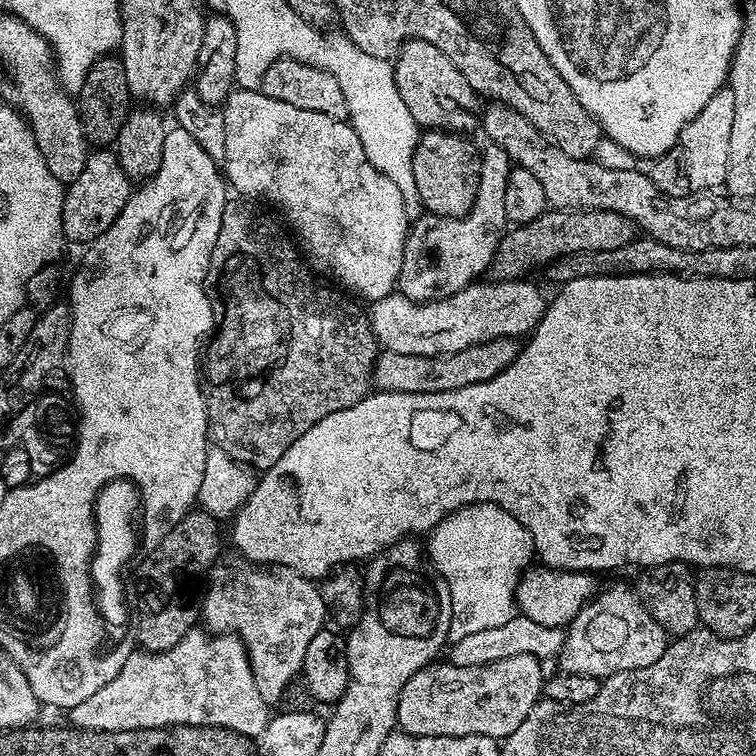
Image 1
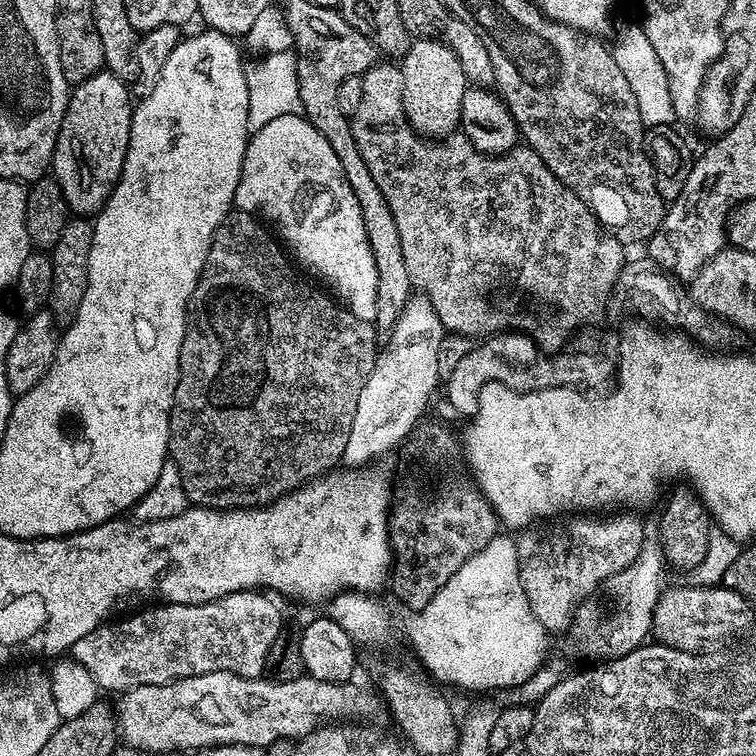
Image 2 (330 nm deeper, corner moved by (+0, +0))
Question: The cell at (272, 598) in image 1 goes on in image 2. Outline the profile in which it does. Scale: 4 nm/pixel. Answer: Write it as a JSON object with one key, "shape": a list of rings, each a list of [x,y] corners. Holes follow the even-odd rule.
{"shape":[[[249,590],[232,592],[205,604],[148,606],[135,614],[125,615],[115,622],[105,622],[99,628],[90,630],[86,638],[78,638],[78,642],[74,642],[70,656],[88,671],[90,678],[94,678],[97,689],[109,688],[115,694],[137,688],[139,684],[169,684],[182,676],[211,672],[233,672],[239,676],[260,678],[266,672],[266,654],[270,654],[274,638],[278,638],[282,631],[280,608],[266,596],[269,595]]]}

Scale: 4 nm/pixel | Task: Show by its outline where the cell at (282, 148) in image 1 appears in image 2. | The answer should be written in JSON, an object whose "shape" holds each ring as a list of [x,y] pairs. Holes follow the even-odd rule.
{"shape":[[[295,114],[274,118],[272,122],[268,122],[261,129],[251,133],[248,145],[244,151],[244,161],[242,162],[242,170],[240,171],[240,181],[236,187],[234,204],[241,212],[257,214],[267,221],[269,225],[275,224],[276,228],[274,227],[274,230],[279,239],[285,245],[288,243],[296,251],[296,258],[301,264],[299,264],[299,267],[301,269],[303,269],[302,267],[309,268],[314,275],[321,276],[329,284],[327,287],[333,293],[340,292],[341,298],[339,297],[339,299],[342,301],[343,307],[347,308],[349,312],[354,313],[359,320],[370,322],[375,319],[376,302],[378,300],[378,266],[374,266],[374,254],[370,250],[370,242],[366,236],[366,226],[362,222],[362,210],[358,206],[358,198],[354,194],[354,190],[342,170],[342,162],[338,162],[338,154],[334,154],[334,149],[330,146],[330,142],[326,142],[326,138],[322,138],[322,134],[318,134],[318,130],[314,130],[312,123],[304,119],[303,115]]]}

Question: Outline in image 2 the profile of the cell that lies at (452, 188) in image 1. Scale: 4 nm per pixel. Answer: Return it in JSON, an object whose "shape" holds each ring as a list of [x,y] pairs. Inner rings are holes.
{"shape":[[[416,38],[413,39],[412,45],[399,61],[398,67],[404,79],[402,82],[402,102],[409,126],[425,138],[443,138],[453,135],[460,128],[462,98],[464,97],[464,89],[469,87],[468,79],[465,78],[462,70],[462,62],[458,62],[454,50],[447,48],[441,40]]]}

